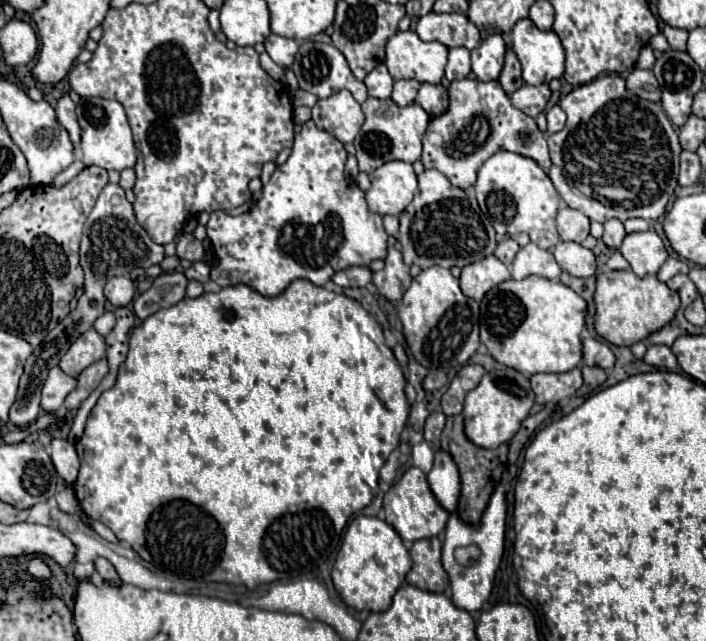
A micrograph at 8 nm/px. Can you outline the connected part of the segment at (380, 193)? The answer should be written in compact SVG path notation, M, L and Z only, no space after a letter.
M388 161L386 165L382 165L374 173L370 173L370 181L372 181L372 185L366 191L366 201L370 205L370 211L378 213L378 215L400 215L410 205L414 191L418 187L412 165L404 163L404 161Z

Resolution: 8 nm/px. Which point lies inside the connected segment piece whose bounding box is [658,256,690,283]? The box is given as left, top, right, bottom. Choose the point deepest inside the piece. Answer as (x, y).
(674, 265)

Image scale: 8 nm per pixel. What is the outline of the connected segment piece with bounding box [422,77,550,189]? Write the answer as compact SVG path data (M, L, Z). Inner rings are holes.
M478 79L454 81L448 89L450 107L444 115L434 117L424 135L422 163L426 169L434 167L442 171L454 187L468 189L474 185L478 169L496 151L506 149L518 155L534 159L544 171L550 169L550 149L546 135L538 129L536 121L516 109L498 81L482 83ZM432 135L432 139L430 139Z

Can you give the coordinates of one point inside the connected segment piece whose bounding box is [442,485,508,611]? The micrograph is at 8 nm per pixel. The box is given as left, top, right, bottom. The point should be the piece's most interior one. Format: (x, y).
(471, 586)

